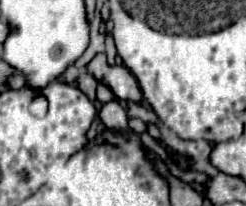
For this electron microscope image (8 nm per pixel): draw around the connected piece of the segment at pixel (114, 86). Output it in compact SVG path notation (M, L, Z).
M95 54L95 58L87 64L87 70L97 82L105 84L119 100L147 104L133 74L125 66L111 66L105 54Z

